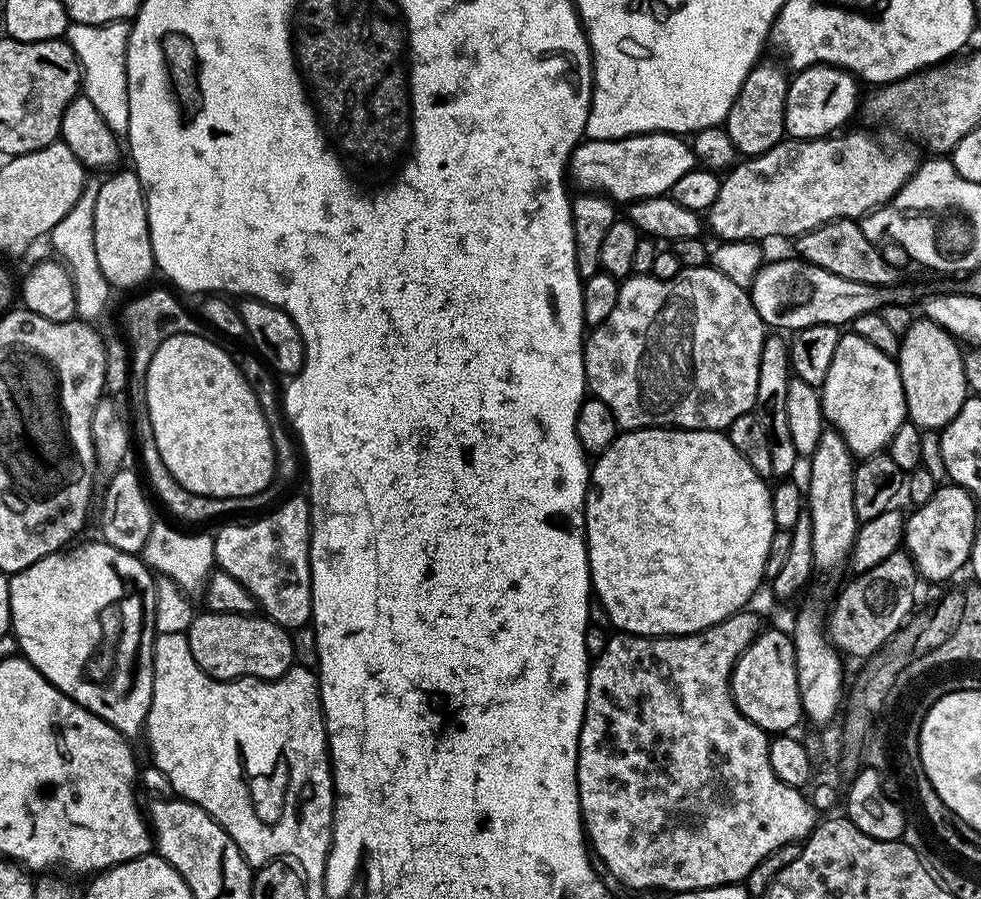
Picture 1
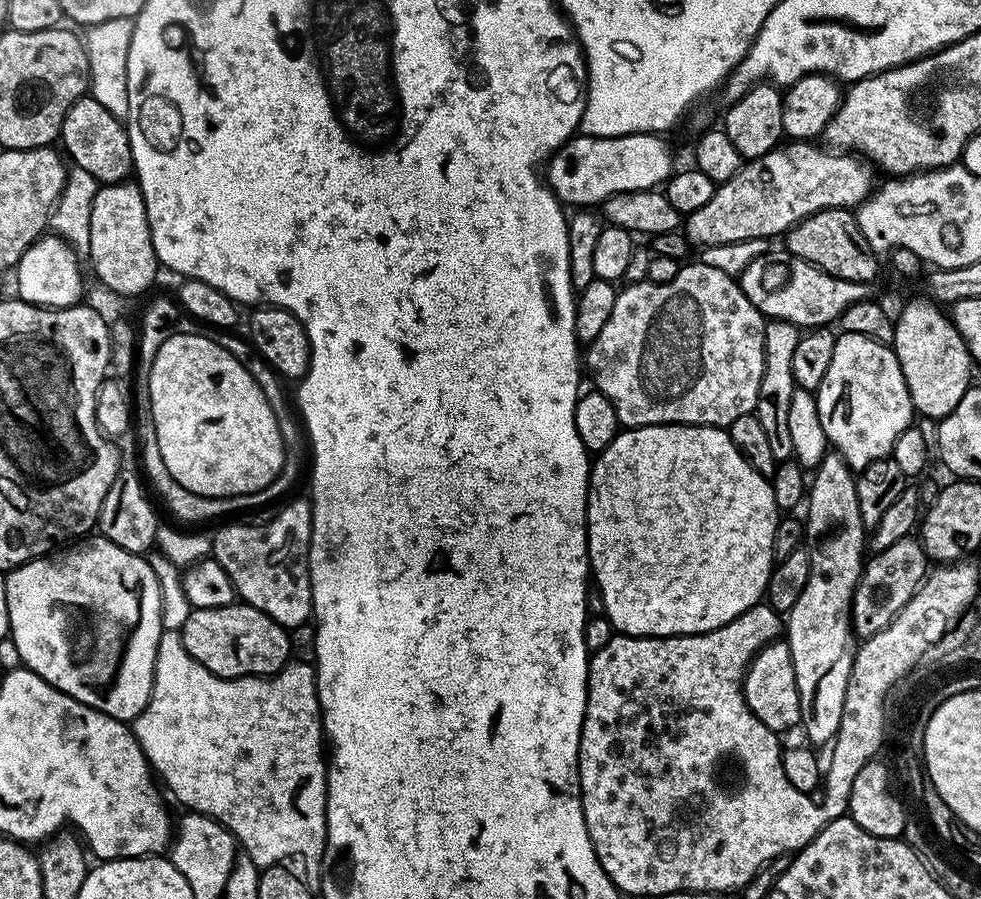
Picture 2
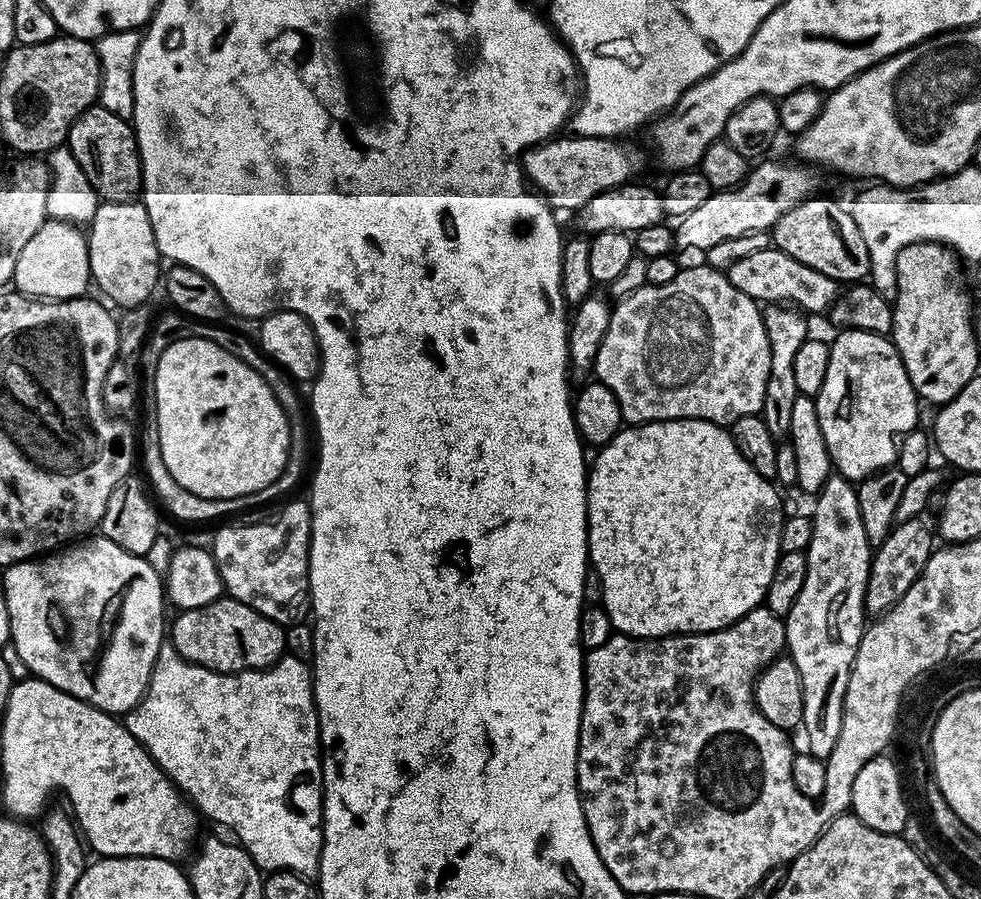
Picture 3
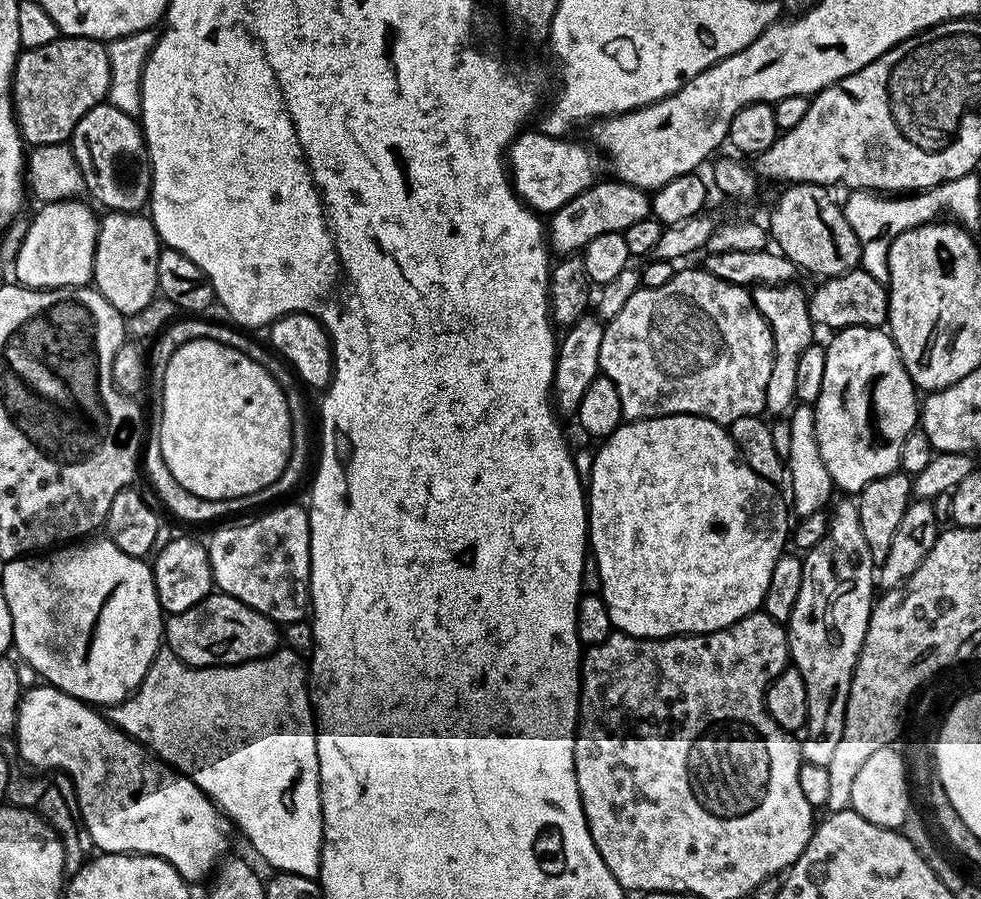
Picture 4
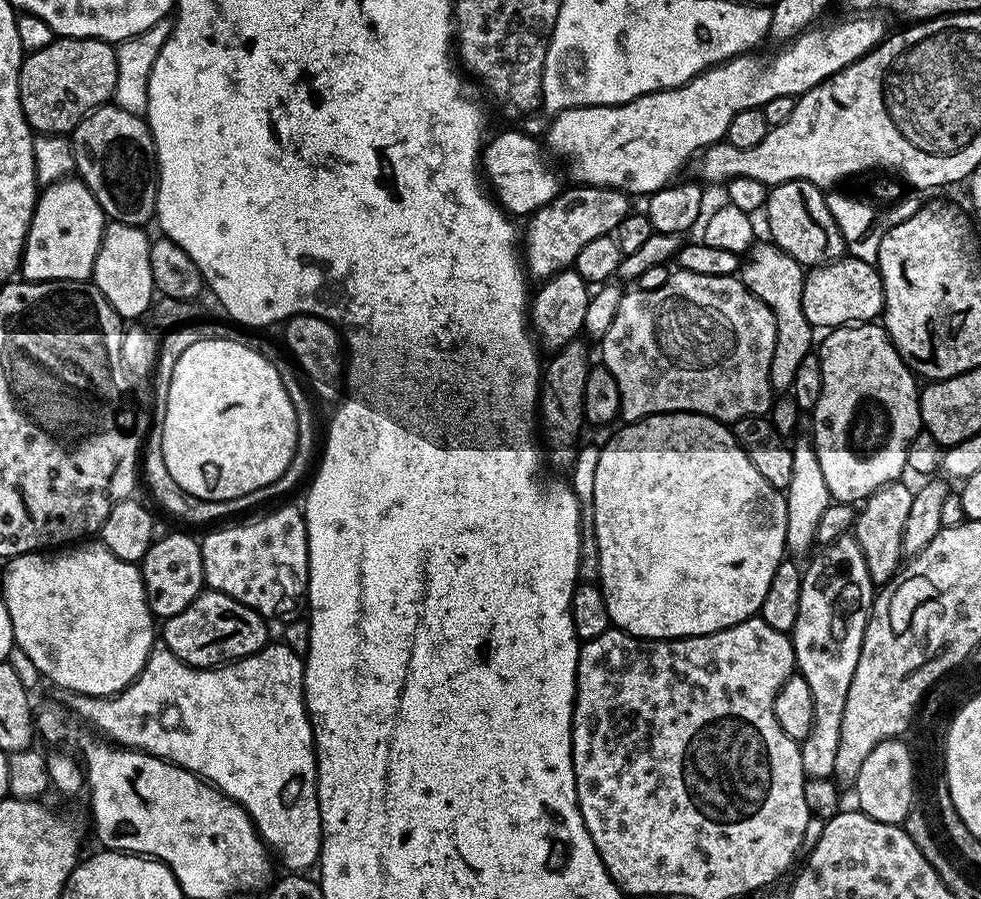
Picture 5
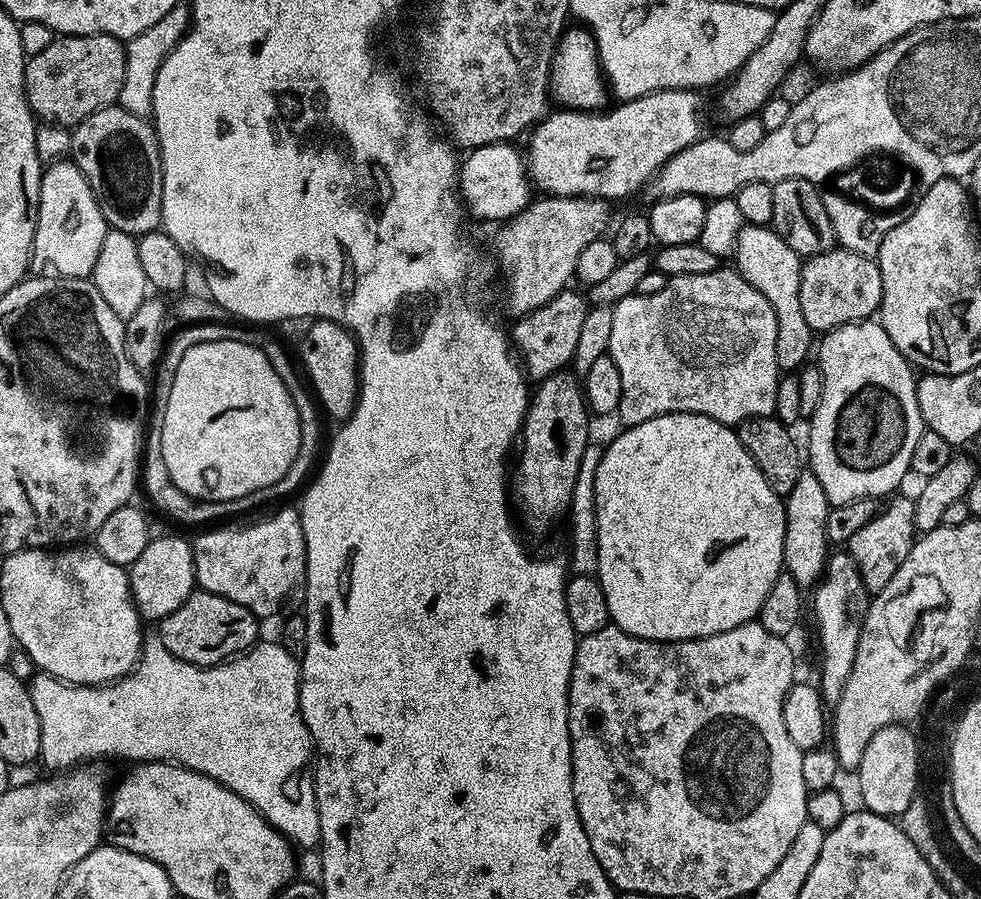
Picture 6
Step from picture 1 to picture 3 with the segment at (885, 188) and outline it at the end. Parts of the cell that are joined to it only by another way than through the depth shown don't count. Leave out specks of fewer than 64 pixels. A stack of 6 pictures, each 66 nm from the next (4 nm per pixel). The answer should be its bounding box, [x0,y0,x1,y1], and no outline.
[674,159,817,254]

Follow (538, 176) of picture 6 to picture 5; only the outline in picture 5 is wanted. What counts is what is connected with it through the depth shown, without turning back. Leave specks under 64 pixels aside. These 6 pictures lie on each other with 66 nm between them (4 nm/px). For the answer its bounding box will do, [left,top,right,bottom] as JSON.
[546,14,885,197]

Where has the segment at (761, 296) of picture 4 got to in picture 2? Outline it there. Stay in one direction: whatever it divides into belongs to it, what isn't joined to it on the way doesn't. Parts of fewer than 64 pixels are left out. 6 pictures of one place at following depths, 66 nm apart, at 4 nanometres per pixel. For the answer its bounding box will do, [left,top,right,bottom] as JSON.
[754,320,801,462]

